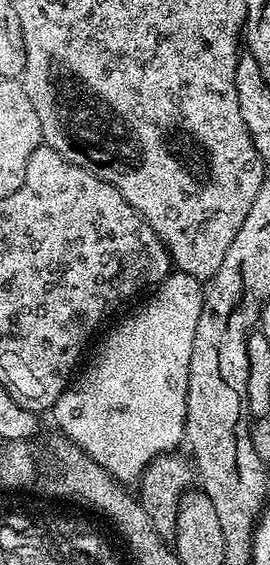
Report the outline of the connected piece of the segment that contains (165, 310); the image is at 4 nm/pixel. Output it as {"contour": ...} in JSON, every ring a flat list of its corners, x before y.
{"contour":[[176,270,169,273,167,279,163,280,153,289,154,294,142,305,140,305,132,314,120,321,114,327,104,342,99,346,98,352,89,362,88,366,83,368,75,375,75,378,65,388,59,396,58,402,50,410,51,416,54,416,55,422,62,430,63,434,81,452,87,454,92,460,98,462,112,478,124,486,130,486,139,481,145,467,155,457,169,455,173,453,179,443,182,444,185,439,184,426,186,414,186,398,188,397,189,382,189,364,190,354,193,353,194,334,197,332,198,318,201,317,202,306,204,305,205,289,203,283,193,278,192,275]]}

